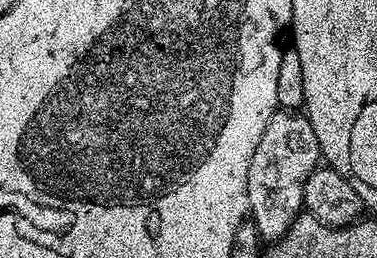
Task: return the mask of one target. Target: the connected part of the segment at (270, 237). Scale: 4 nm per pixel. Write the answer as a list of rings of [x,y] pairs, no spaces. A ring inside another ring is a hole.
[[[279,110],[268,122],[252,166],[248,166],[249,215],[263,241],[273,242],[283,236],[303,211],[304,182],[319,167],[322,151],[316,142],[312,122],[298,110]]]

